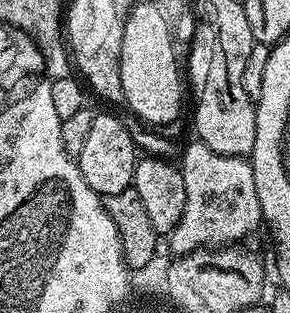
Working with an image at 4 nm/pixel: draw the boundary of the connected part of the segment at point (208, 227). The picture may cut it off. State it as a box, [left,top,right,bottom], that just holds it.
[169,141,263,256]

